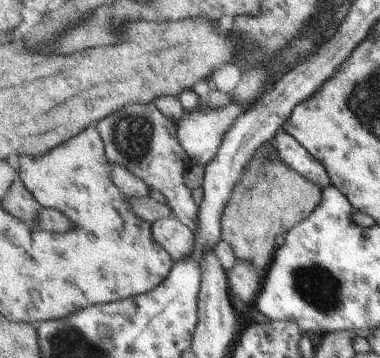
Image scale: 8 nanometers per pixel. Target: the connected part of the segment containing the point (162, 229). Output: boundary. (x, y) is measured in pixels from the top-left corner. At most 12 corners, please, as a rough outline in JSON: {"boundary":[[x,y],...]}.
{"boundary":[[175,215],[152,224],[175,262],[189,259],[194,232]]}

